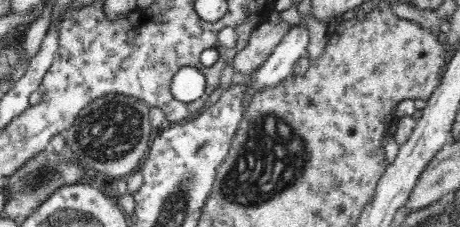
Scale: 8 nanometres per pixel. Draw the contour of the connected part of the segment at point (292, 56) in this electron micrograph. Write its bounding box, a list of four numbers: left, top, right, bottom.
[243,27,310,109]

